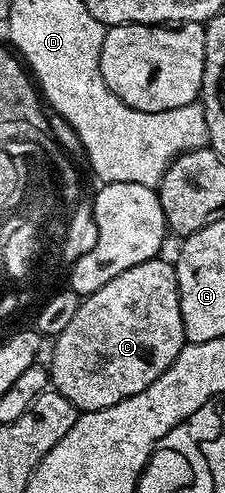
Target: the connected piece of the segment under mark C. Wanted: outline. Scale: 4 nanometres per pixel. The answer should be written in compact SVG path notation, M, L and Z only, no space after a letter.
M158 256L143 264L135 264L135 268L127 268L127 272L99 288L99 292L88 295L67 328L56 335L53 359L47 362L49 381L52 389L65 396L78 411L102 410L143 392L186 346L177 272L172 261L164 262L163 259Z

